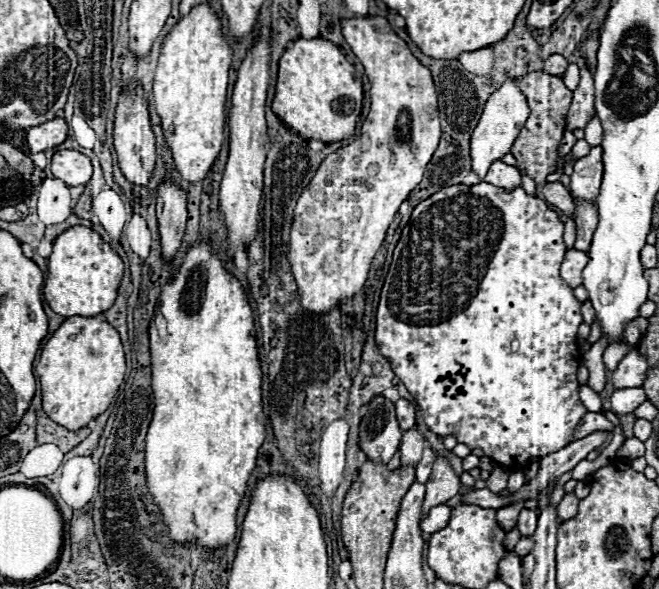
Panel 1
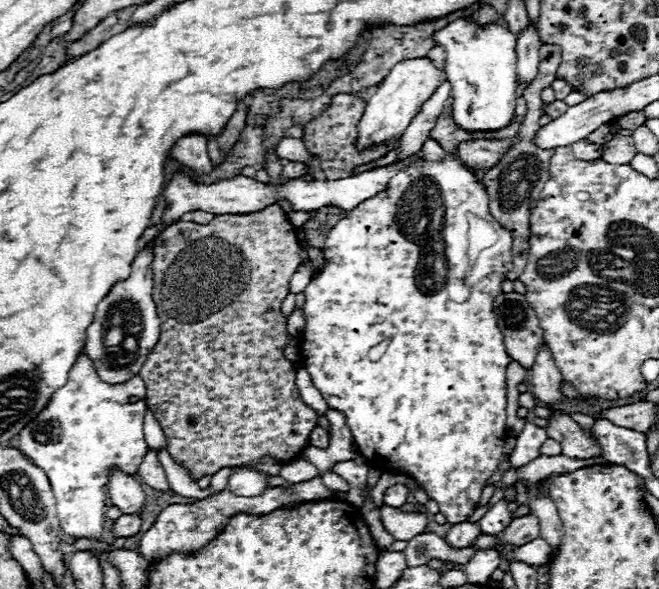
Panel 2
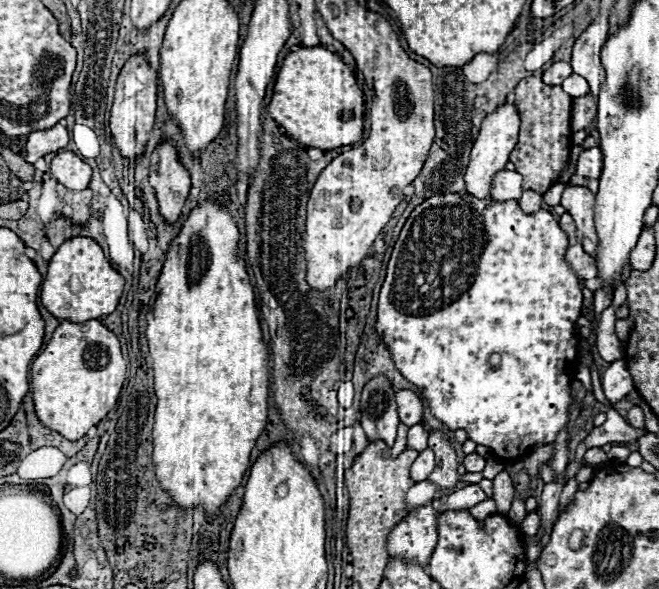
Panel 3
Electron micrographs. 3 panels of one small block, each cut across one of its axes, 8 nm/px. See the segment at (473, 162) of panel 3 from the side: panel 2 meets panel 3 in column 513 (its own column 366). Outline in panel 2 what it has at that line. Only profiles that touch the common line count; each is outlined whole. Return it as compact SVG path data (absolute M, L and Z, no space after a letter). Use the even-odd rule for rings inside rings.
M430 58L398 62L384 78L384 82L376 88L376 92L372 92L366 100L362 120L358 122L358 138L356 138L358 152L386 144L392 138L400 140L406 128L410 126L410 122L414 120L414 116L420 112L422 104L436 92L440 82L442 82L442 72L434 66Z

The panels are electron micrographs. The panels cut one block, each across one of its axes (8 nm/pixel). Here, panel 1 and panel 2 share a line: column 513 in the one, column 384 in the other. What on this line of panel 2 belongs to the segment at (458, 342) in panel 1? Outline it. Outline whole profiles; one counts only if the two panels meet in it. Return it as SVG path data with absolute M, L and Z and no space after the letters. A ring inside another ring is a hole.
M432 138L424 142L422 154L428 158L426 162L418 162L408 170L396 174L386 190L358 204L346 218L338 220L338 224L328 232L322 250L324 268L304 288L306 326L300 334L300 364L308 370L314 386L322 392L322 398L328 402L328 406L346 416L346 424L354 436L358 452L374 466L398 468L400 472L406 472L412 478L426 484L424 488L430 500L438 504L440 512L446 514L448 522L460 524L476 510L476 502L480 500L482 488L486 486L486 480L494 474L498 460L502 458L502 446L506 438L506 368L512 362L512 358L504 350L502 332L492 310L494 298L502 294L500 284L506 280L506 272L514 268L512 234L490 216L486 186L482 186L468 168L464 168L456 158L444 158L446 152ZM456 278L462 278L466 284L472 284L472 296L462 304L450 302L446 292L446 284ZM382 342L388 342L386 352L378 360L370 360L368 352Z

